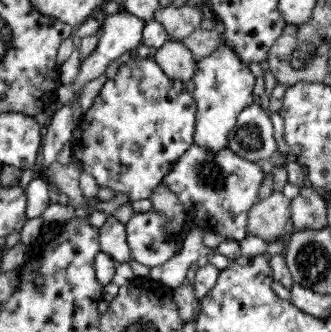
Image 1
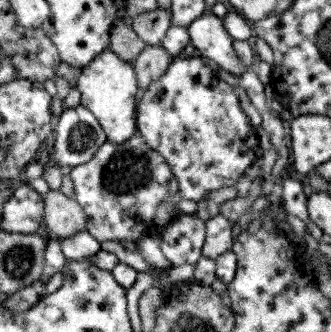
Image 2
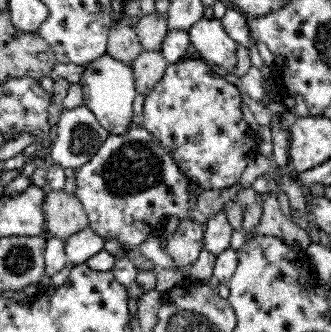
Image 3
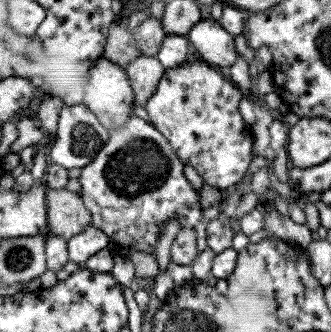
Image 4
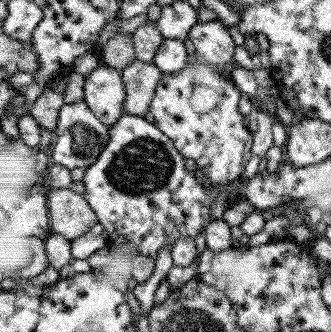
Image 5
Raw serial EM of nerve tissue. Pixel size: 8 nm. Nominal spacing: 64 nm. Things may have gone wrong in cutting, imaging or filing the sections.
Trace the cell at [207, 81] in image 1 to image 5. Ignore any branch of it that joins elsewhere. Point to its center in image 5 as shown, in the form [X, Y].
[105, 91]

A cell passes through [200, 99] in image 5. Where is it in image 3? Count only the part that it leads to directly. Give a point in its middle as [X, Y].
[196, 116]

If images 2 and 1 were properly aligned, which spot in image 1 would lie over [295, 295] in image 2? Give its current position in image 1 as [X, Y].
[35, 295]

